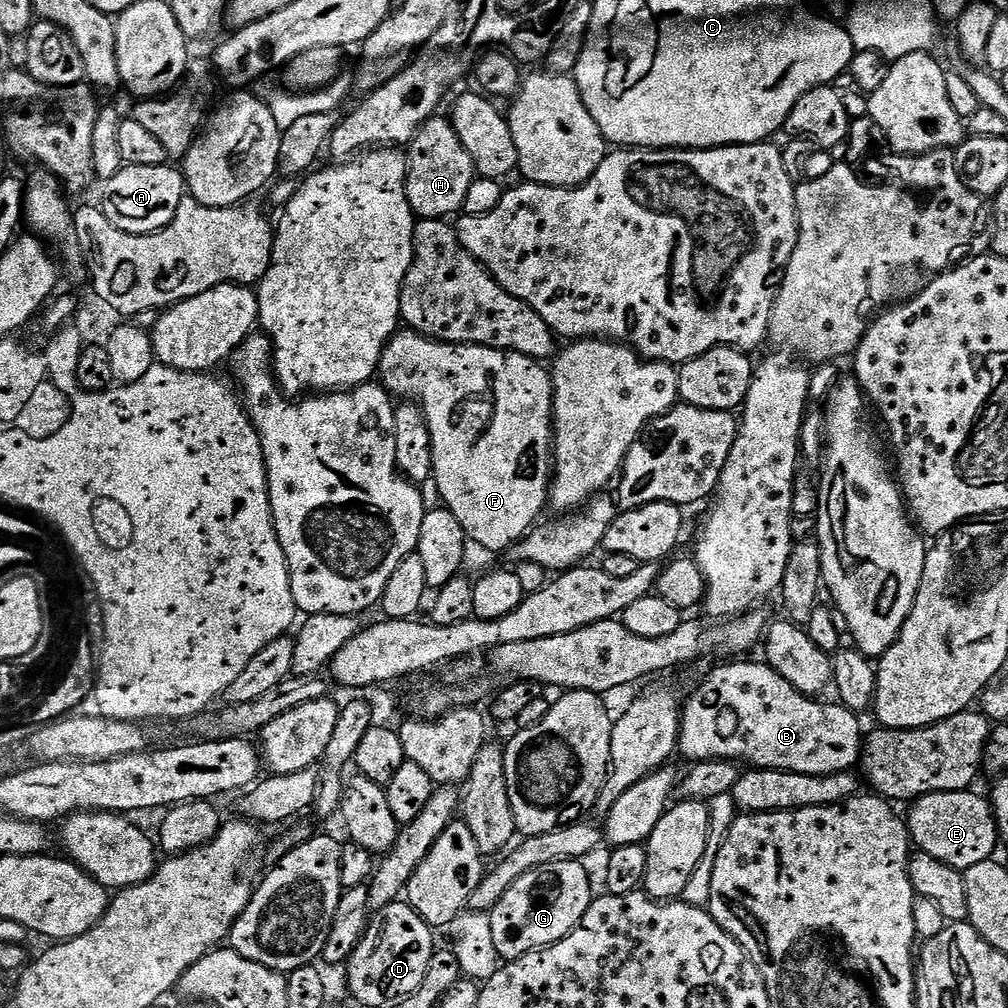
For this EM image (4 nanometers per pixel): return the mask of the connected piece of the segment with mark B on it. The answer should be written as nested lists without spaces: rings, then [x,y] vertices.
[[[724,662],[721,668],[716,668],[696,688],[696,693],[689,700],[685,699],[682,704],[682,715],[680,718],[680,742],[678,745],[679,755],[684,755],[688,762],[699,762],[701,760],[726,760],[739,762],[753,769],[774,768],[778,772],[801,772],[802,774],[814,774],[815,776],[832,776],[835,772],[846,772],[855,769],[862,760],[862,731],[860,732],[861,717],[851,712],[839,702],[833,704],[819,704],[816,698],[809,698],[792,688],[786,678],[782,678],[767,663],[740,664],[744,662]]]

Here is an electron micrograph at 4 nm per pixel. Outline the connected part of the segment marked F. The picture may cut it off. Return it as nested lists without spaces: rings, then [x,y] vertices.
[[[411,330],[397,331],[396,335],[384,345],[384,353],[380,359],[379,379],[393,397],[403,398],[408,402],[418,402],[424,410],[424,417],[430,426],[432,439],[432,470],[443,507],[449,508],[458,518],[465,537],[492,552],[511,549],[513,545],[524,539],[541,519],[540,511],[550,500],[550,485],[554,471],[554,425],[552,422],[552,377],[549,369],[539,360],[532,360],[517,352],[505,352],[503,348],[487,348],[477,344],[443,344],[440,340],[431,340]]]

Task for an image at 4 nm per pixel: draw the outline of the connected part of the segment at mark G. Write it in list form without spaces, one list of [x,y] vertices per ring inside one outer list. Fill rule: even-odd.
[[[578,860],[550,862],[538,870],[530,870],[530,874],[522,874],[522,878],[518,878],[518,882],[514,882],[514,886],[510,886],[506,894],[502,894],[502,902],[494,905],[490,913],[494,945],[497,946],[497,954],[501,961],[517,960],[526,954],[537,952],[539,948],[549,948],[578,927],[580,919],[584,917],[594,899],[592,880],[584,866]]]

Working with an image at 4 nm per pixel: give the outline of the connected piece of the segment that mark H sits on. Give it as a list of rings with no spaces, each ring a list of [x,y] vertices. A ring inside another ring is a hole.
[[[437,114],[421,126],[419,134],[407,145],[408,201],[413,216],[421,220],[452,218],[463,209],[466,193],[478,173],[470,154],[465,150],[460,135],[451,119]]]

